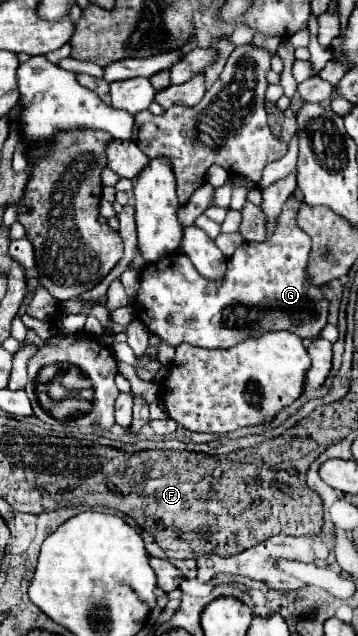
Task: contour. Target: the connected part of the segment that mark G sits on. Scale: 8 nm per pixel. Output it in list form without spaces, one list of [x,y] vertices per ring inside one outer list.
[[[294,197],[288,199],[282,205],[282,213],[276,219],[270,241],[240,245],[234,257],[228,259],[226,281],[222,281],[222,285],[210,285],[210,281],[198,277],[198,271],[184,253],[168,255],[162,261],[144,267],[140,273],[140,291],[136,297],[136,315],[140,321],[150,333],[162,337],[172,347],[190,343],[206,349],[228,349],[242,343],[246,337],[260,337],[268,331],[290,331],[300,339],[318,339],[320,331],[328,323],[330,303],[318,285],[310,285],[310,277],[306,275],[312,239],[296,225],[298,209],[300,201],[294,201]]]

